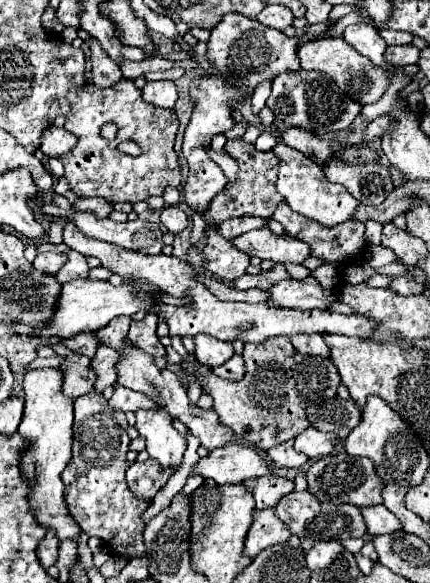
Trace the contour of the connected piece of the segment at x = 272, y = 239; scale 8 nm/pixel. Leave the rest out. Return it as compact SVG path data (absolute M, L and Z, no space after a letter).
M267 226L259 230L251 230L247 234L241 234L239 238L233 238L235 248L249 256L269 258L273 262L293 262L303 264L305 258L309 258L309 244L299 240L297 236L277 236Z

